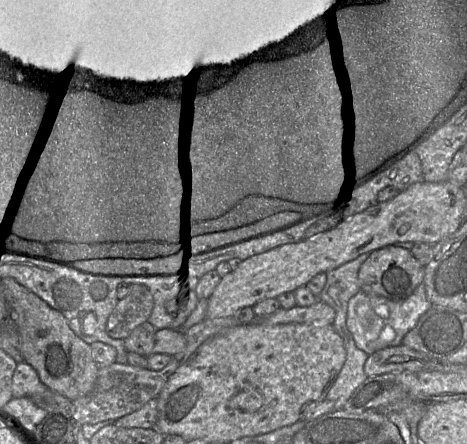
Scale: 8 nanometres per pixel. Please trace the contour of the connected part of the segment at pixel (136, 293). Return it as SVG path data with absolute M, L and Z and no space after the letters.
M142 284L132 285L129 293L120 299L108 317L106 333L113 339L125 339L140 324L149 319L153 309L153 296L150 290Z

